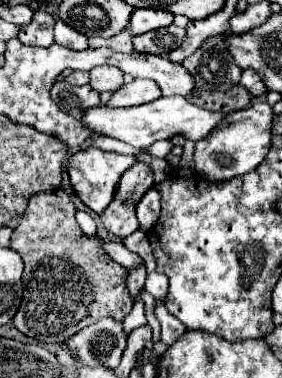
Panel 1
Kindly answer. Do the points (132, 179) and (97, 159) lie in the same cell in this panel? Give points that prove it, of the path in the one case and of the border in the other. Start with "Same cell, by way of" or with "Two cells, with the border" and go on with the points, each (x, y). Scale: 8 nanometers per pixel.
Two cells, with the border (99, 214), (113, 201), (114, 191), (117, 189), (117, 184), (120, 182), (125, 170), (128, 170), (133, 164), (138, 162)

